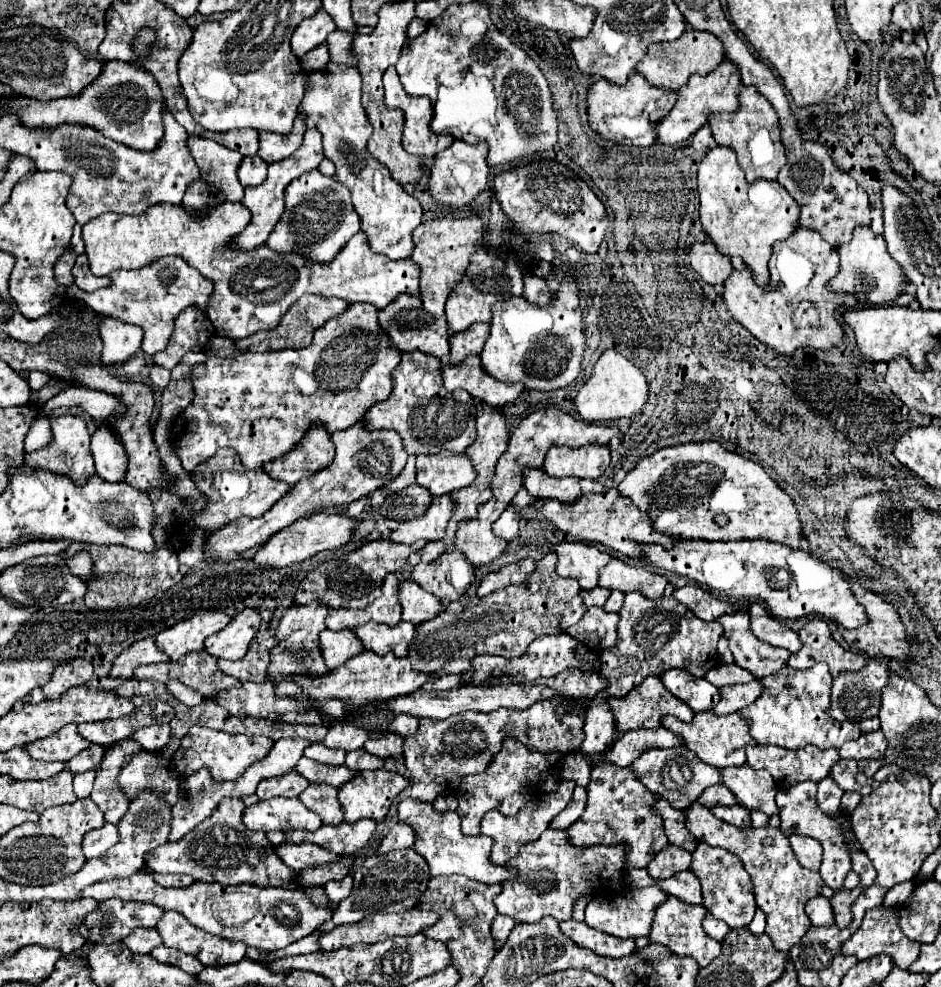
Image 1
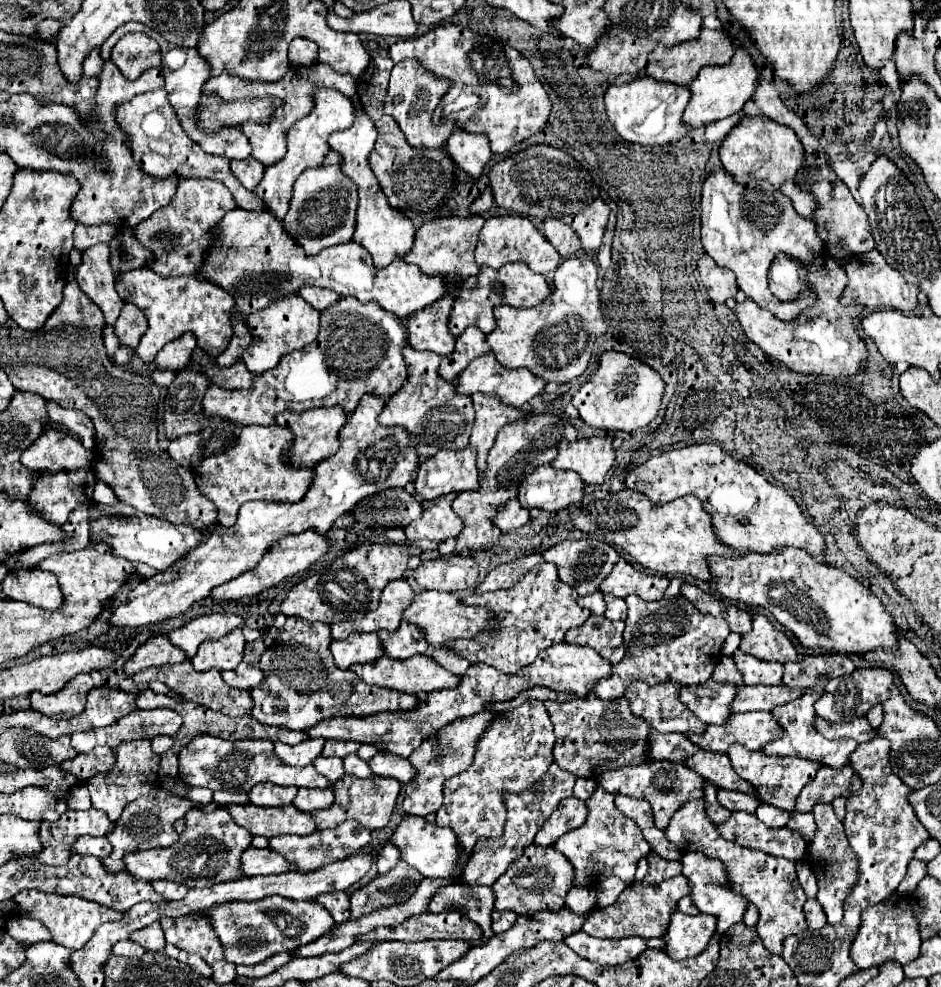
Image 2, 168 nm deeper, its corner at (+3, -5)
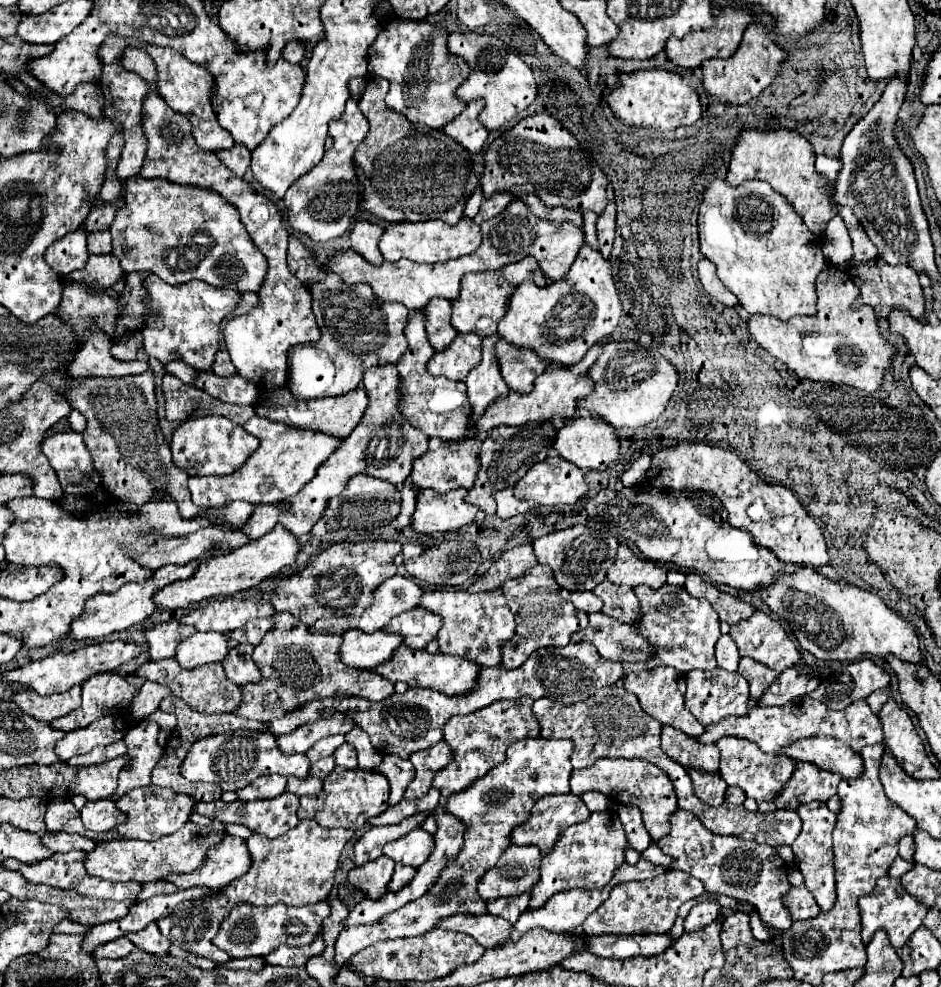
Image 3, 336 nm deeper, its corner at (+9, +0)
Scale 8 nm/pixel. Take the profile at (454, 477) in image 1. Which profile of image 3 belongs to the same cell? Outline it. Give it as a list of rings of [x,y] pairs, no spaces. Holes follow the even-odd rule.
[[[470,437],[466,441],[458,441],[452,445],[444,445],[436,451],[426,451],[422,457],[414,459],[412,463],[412,473],[410,479],[418,489],[432,489],[436,493],[448,493],[456,487],[470,489],[476,479],[478,471],[478,449],[480,449],[480,439]]]

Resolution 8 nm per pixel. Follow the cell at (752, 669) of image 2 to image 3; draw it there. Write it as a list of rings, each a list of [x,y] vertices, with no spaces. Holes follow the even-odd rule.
[[[750,657],[740,659],[738,673],[742,677],[746,677],[746,681],[750,683],[750,699],[752,701],[756,701],[762,695],[762,691],[766,691],[770,687],[770,683],[778,677],[778,673],[774,669],[768,669],[766,665],[762,665]]]

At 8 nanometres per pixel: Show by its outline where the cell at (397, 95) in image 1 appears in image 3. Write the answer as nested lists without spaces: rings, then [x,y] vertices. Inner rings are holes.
[[[400,17],[388,21],[370,47],[368,71],[390,81],[386,107],[404,115],[410,123],[442,129],[466,107],[464,101],[454,97],[454,89],[466,81],[468,65],[460,57],[446,53],[444,29],[436,29],[424,21],[402,21]]]

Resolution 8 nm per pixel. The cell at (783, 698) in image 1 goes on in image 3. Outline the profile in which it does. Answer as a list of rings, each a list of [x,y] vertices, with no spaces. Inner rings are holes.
[[[814,735],[794,741],[792,745],[784,747],[780,753],[792,757],[794,761],[816,763],[824,771],[840,773],[844,779],[858,777],[858,773],[862,773],[862,759],[838,739],[826,735]]]

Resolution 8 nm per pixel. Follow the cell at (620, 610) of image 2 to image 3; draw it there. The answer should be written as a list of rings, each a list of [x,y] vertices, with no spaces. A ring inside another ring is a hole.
[[[602,581],[594,587],[594,593],[604,601],[604,615],[610,615],[622,623],[630,623],[634,617],[638,617],[638,599],[630,587]]]

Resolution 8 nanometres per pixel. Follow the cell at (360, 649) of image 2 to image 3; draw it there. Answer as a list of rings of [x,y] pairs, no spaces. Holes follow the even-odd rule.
[[[352,629],[342,635],[340,659],[348,667],[370,669],[382,661],[388,661],[390,653],[394,653],[400,643],[402,639],[398,635],[386,631],[374,631],[370,635],[360,629]]]

